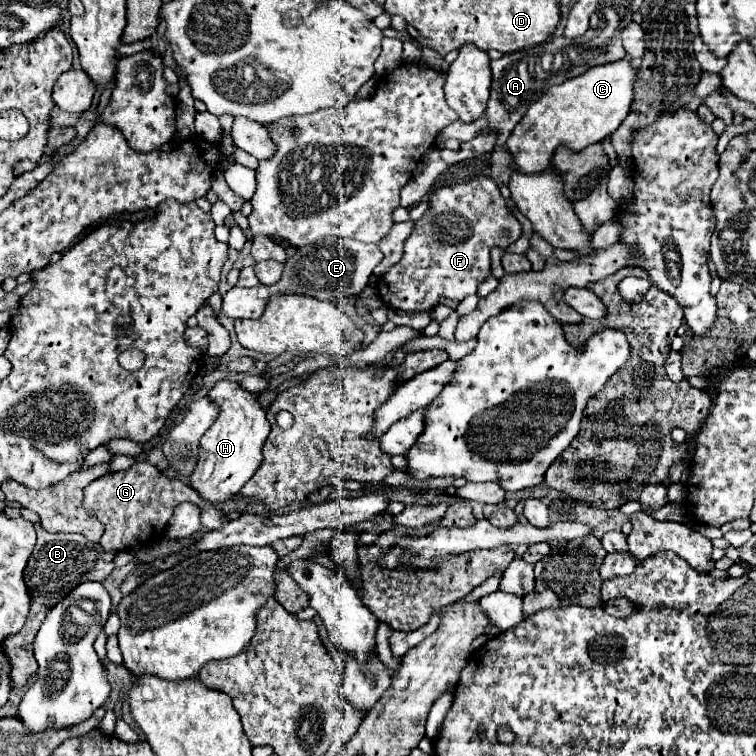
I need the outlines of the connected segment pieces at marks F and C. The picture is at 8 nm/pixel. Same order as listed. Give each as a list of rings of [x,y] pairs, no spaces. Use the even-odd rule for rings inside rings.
[[[477,176],[471,182],[461,182],[435,190],[429,196],[429,210],[417,220],[415,230],[405,240],[403,258],[377,282],[377,292],[385,306],[405,312],[431,312],[441,298],[461,302],[469,294],[477,292],[477,286],[491,276],[491,248],[507,248],[521,236],[519,220],[509,212],[505,198],[499,194],[495,182],[489,176]]]
[[[617,60],[613,64],[601,64],[589,68],[583,76],[575,76],[549,88],[537,102],[533,102],[523,120],[513,128],[513,136],[507,140],[509,152],[525,152],[525,158],[517,158],[517,168],[525,174],[535,174],[551,164],[551,156],[559,144],[571,150],[583,150],[589,144],[601,142],[613,134],[633,102],[633,88],[637,82],[637,68],[631,60]]]

